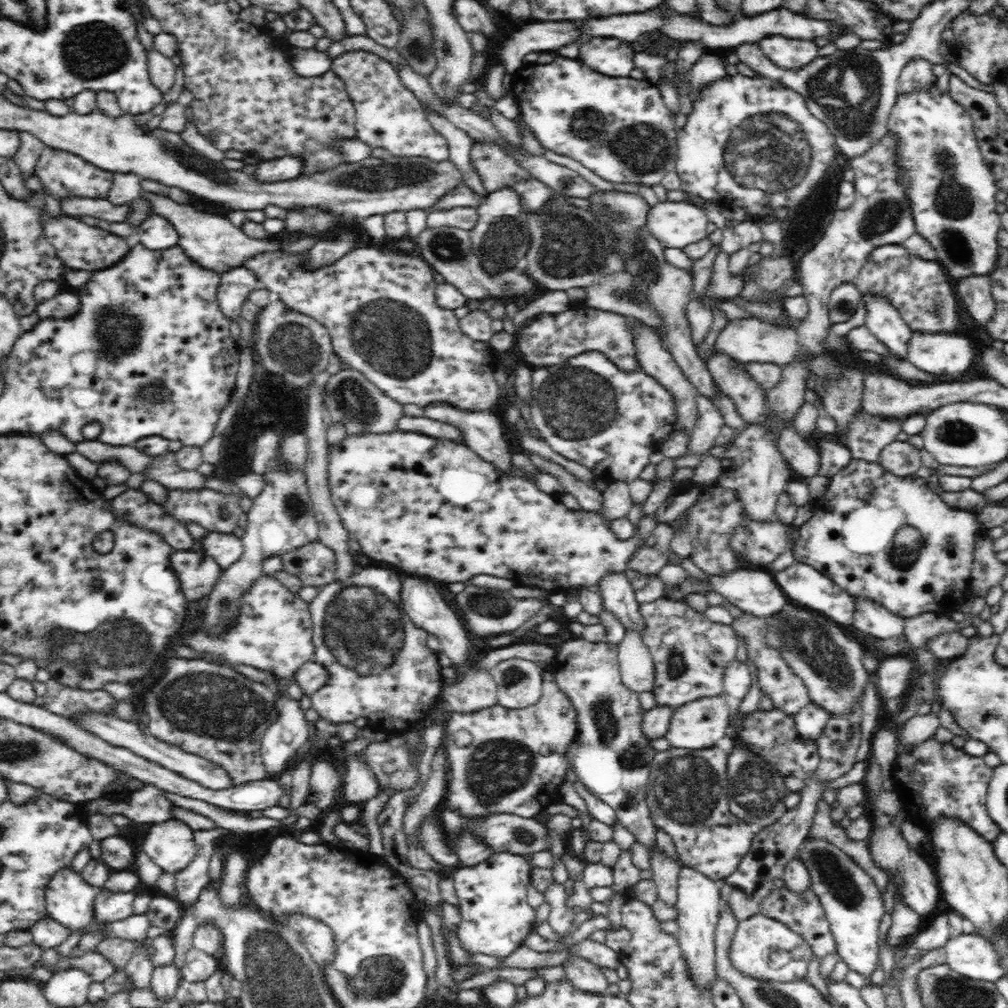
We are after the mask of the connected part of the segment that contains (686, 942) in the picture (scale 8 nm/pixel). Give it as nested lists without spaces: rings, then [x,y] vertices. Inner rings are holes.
[[[681,867],[677,878],[675,902],[676,920],[679,926],[677,937],[680,938],[683,953],[693,968],[694,978],[700,984],[711,983],[712,987],[717,980],[715,978],[713,938],[722,904],[721,892],[718,891],[715,879],[711,879],[703,871],[696,870],[695,867]]]

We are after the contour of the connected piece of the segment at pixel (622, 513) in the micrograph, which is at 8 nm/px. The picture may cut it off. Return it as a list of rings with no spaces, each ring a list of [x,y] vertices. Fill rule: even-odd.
[[[608,481],[608,486],[601,492],[601,495],[603,503],[598,513],[606,520],[613,521],[617,518],[626,518],[628,512],[632,510],[633,500],[627,482]]]

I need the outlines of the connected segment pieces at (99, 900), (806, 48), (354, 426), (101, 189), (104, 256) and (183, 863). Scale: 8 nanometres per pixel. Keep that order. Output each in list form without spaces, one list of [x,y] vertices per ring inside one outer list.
[[[101,890],[95,898],[95,915],[99,923],[114,922],[134,916],[134,891],[112,892]]]
[[[772,35],[761,38],[757,45],[773,63],[788,69],[803,67],[818,56],[818,45],[814,40],[788,38]]]
[[[340,369],[337,374],[323,378],[325,397],[322,399],[333,424],[345,426],[348,436],[360,434],[384,434],[398,430],[399,420],[404,416],[403,406],[390,398],[380,387],[359,370]]]
[[[46,149],[40,156],[39,163],[29,175],[36,175],[44,188],[47,188],[59,202],[64,197],[107,198],[112,188],[113,173],[86,162],[81,157],[57,149]]]
[[[44,209],[42,219],[44,219],[42,229],[44,229],[47,242],[55,248],[56,254],[66,268],[88,271],[100,270],[108,267],[112,262],[117,262],[118,259],[124,258],[124,255],[129,251],[124,237],[97,227],[88,226],[82,220],[71,215],[51,218]]]
[[[176,819],[152,823],[140,844],[163,871],[172,875],[186,868],[198,852],[192,828]]]

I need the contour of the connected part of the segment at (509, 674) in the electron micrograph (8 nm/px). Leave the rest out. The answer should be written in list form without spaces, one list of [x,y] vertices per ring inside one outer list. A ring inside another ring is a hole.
[[[509,658],[489,670],[497,686],[497,705],[509,710],[532,706],[542,697],[542,672],[538,664]]]

